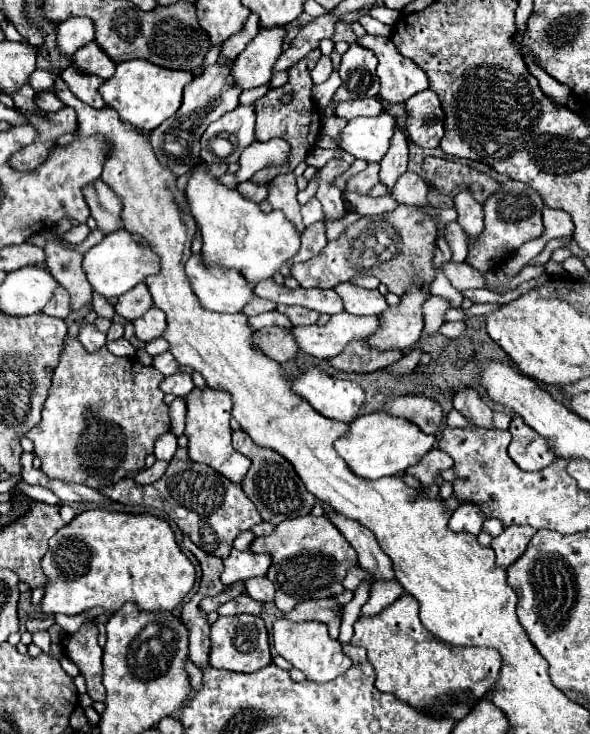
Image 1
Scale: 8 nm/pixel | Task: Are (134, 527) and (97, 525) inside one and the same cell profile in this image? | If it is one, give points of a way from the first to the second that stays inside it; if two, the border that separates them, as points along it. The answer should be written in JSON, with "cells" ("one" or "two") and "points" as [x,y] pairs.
{"cells":"one","points":[[126,530]]}

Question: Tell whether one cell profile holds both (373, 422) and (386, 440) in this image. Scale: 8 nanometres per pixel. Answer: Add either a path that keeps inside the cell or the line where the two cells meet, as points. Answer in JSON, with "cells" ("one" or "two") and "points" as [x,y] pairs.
{"cells":"one","points":[[376,433]]}

